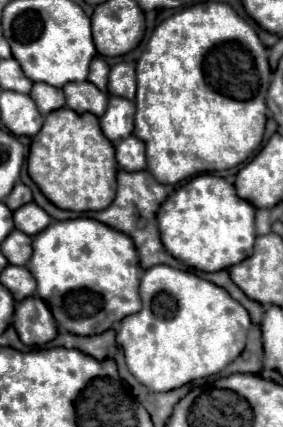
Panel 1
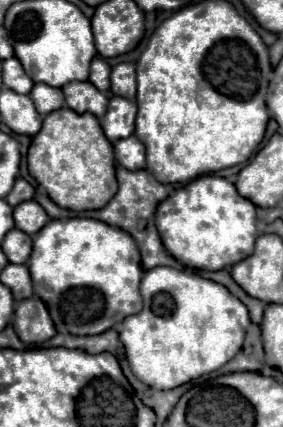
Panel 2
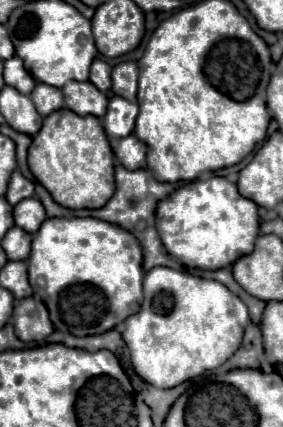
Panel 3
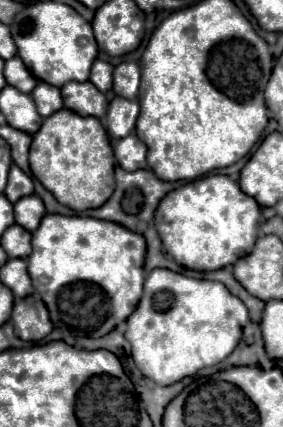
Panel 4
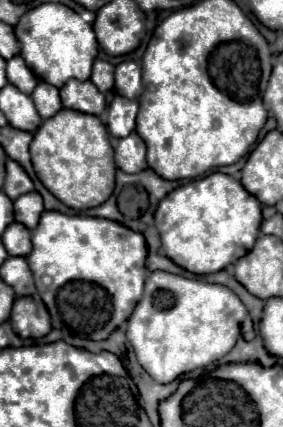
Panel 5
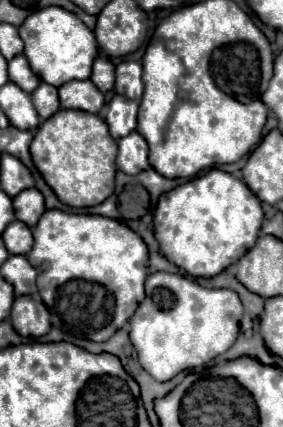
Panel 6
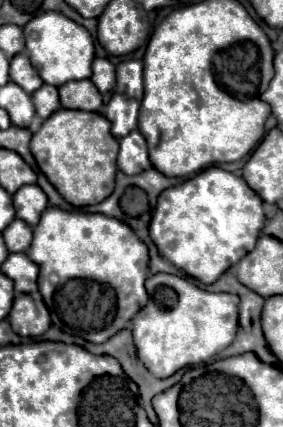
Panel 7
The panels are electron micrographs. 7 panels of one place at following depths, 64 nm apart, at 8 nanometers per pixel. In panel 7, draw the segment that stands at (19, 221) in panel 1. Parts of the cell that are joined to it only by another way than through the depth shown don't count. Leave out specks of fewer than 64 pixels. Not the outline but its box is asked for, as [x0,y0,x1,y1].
[14,184,48,228]

